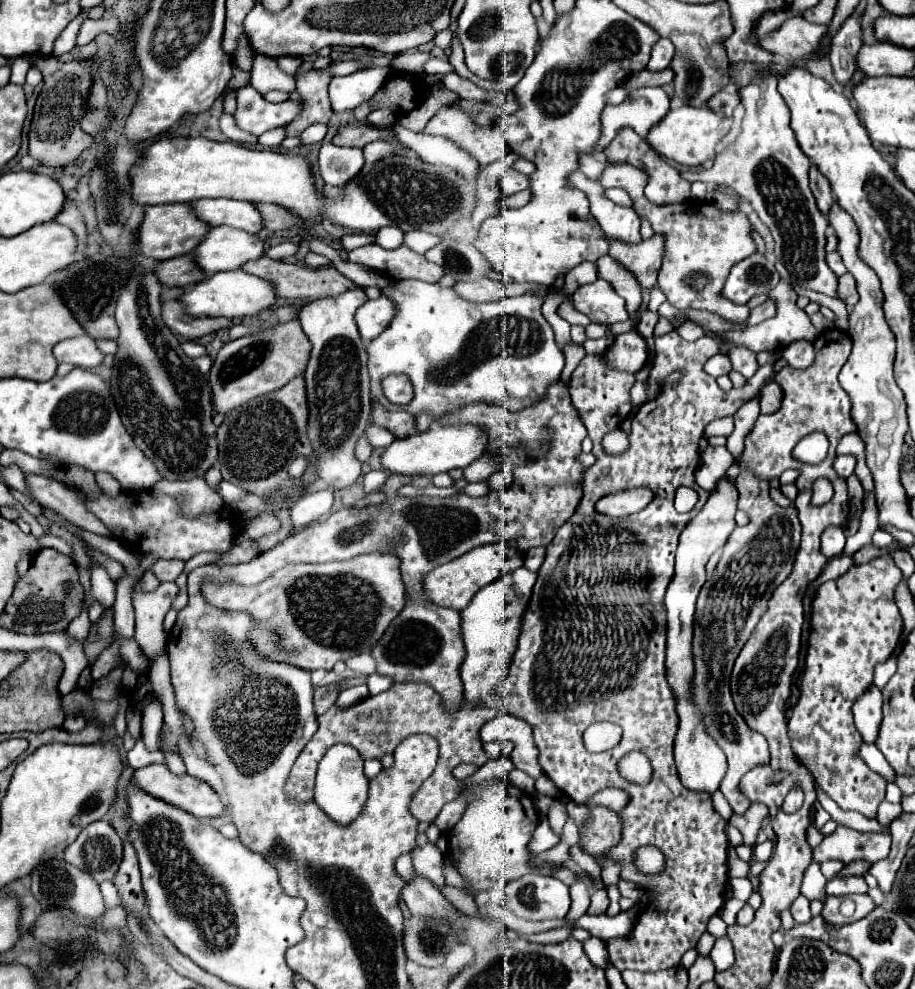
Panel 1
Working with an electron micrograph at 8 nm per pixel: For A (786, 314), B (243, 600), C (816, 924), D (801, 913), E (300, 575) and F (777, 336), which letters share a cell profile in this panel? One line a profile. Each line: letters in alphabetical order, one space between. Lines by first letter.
A F
B E
C
D

